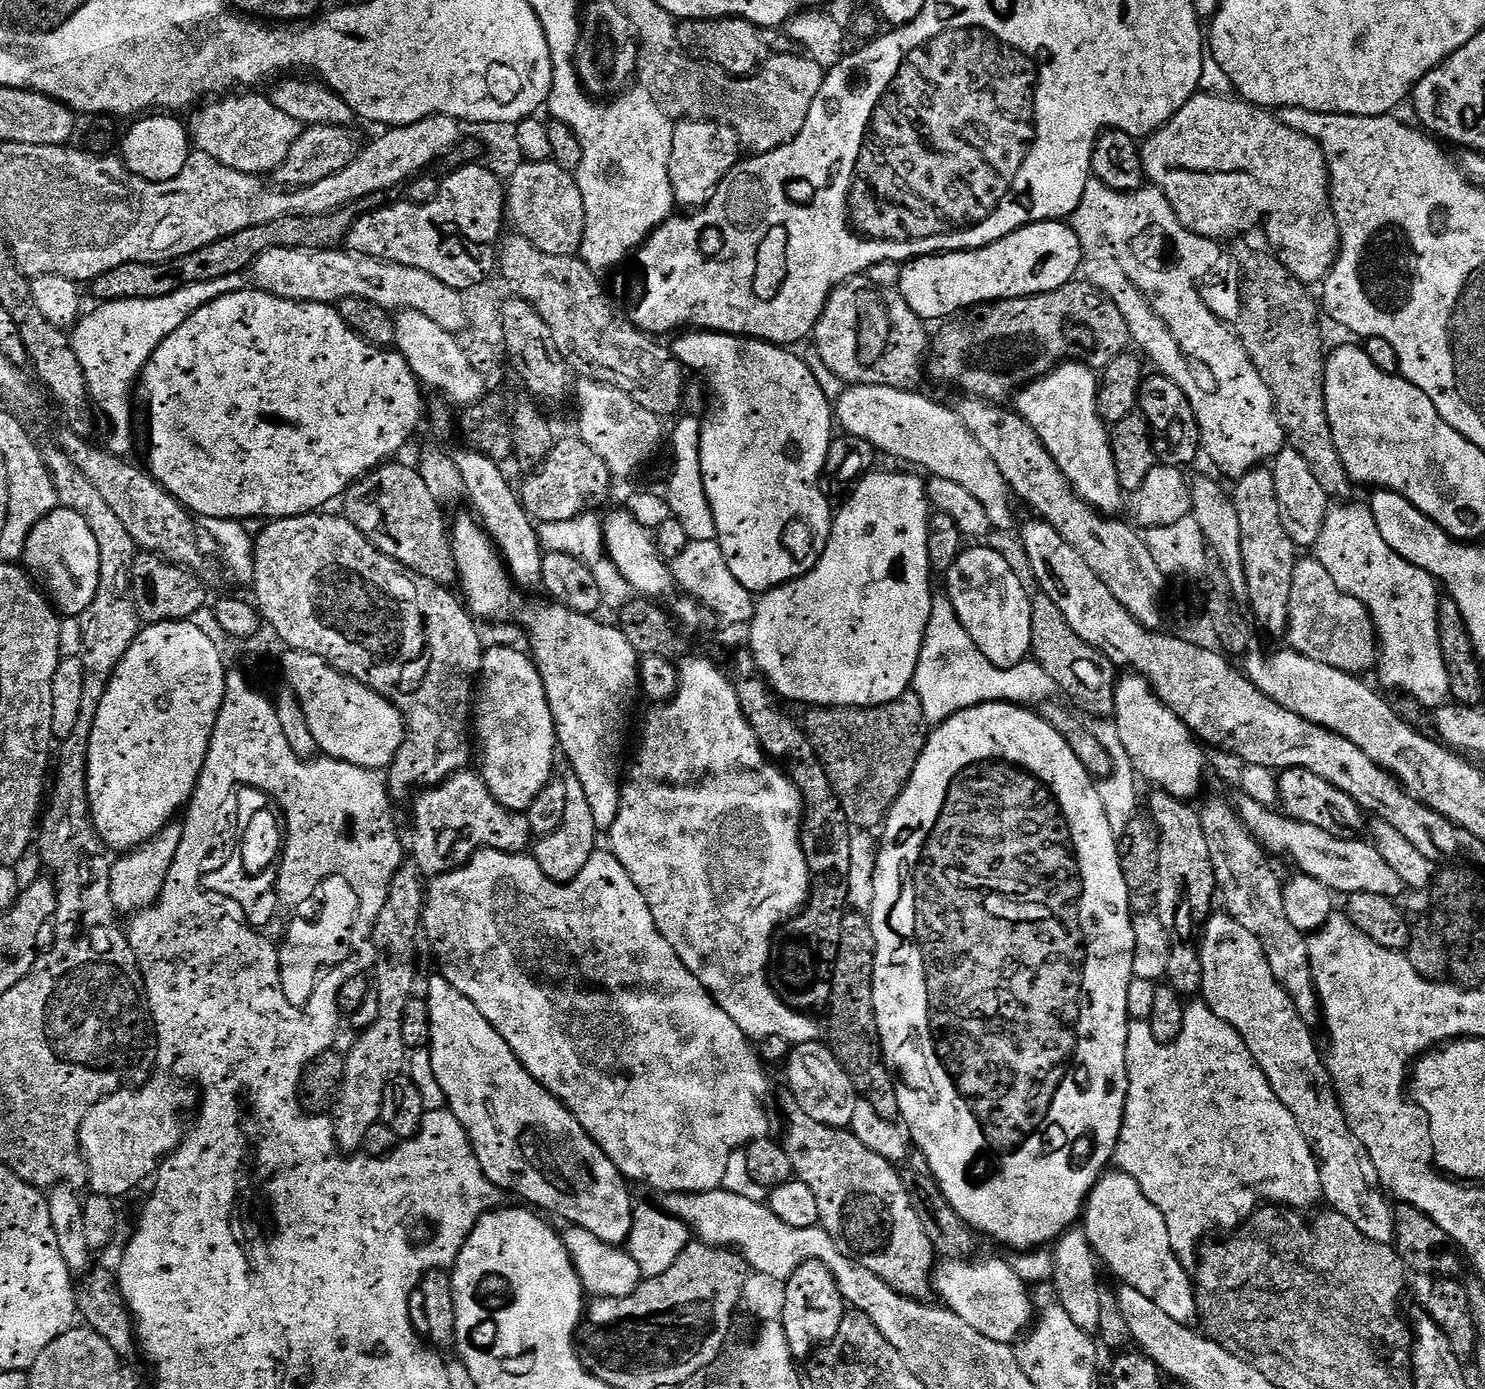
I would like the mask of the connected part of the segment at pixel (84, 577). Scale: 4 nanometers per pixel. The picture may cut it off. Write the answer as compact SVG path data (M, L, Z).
M59 507L46 518L42 518L38 526L30 530L22 564L46 593L49 601L65 617L68 615L77 618L94 602L99 586L99 546L90 525L81 513Z

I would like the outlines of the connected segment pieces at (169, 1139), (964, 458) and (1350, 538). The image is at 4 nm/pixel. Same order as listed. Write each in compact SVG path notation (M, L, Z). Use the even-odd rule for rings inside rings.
M159 1074L153 1075L151 1078L144 1081L143 1084L139 1086L125 1086L120 1089L119 1092L114 1093L112 1096L108 1096L102 1102L98 1102L95 1106L88 1111L86 1114L86 1118L82 1122L82 1130L80 1132L80 1146L83 1152L83 1156L85 1158L85 1162L89 1166L89 1180L88 1183L90 1185L91 1191L96 1191L95 1194L97 1197L104 1198L112 1198L110 1196L124 1196L128 1191L131 1190L135 1184L140 1184L144 1179L151 1177L153 1173L155 1173L156 1169L159 1168L161 1160L164 1157L174 1152L178 1145L180 1145L182 1139L182 1128L180 1132L180 1119L184 1116L184 1111L187 1110L188 1107L195 1105L198 1100L197 1093L193 1091L191 1087L187 1083L181 1082L179 1079L173 1078L168 1074L160 1074L164 1076L159 1076Z
M854 384L845 387L844 392L834 404L834 416L845 433L849 436L856 436L860 440L865 440L871 444L877 453L888 456L897 456L900 460L909 460L912 464L917 464L920 468L925 468L928 474L940 478L950 478L950 482L958 482L958 486L963 486L982 502L986 514L990 518L993 529L1017 527L1018 521L1012 517L1012 500L1014 493L1008 487L1006 478L1002 476L1002 470L994 466L994 458L986 454L986 450L978 444L974 434L956 416L951 407L943 408L940 404L935 404L928 396L920 396L919 391L904 391L894 389L886 385Z
M1367 503L1329 507L1322 534L1318 534L1318 542L1314 546L1314 559L1326 569L1337 589L1347 596L1358 598L1358 602L1366 605L1372 615L1372 620L1376 623L1378 673L1380 672L1381 682L1388 688L1401 688L1402 691L1417 696L1431 710L1439 709L1449 699L1451 686L1442 646L1439 645L1438 614L1442 592L1436 577L1406 562L1397 552L1390 550L1390 546L1386 546L1386 538L1382 538L1378 522L1374 520L1374 514Z

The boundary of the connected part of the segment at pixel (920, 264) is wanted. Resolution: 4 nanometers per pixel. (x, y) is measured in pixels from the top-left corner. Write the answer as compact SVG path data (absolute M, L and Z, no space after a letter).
M1060 220L1038 221L1004 236L998 242L984 248L972 248L968 252L941 252L935 256L917 256L907 261L900 269L898 296L905 300L910 310L925 322L947 321L959 308L972 308L975 304L988 306L1001 300L1018 300L1021 296L1037 296L1077 279L1084 255L1078 242L1078 234L1067 223Z

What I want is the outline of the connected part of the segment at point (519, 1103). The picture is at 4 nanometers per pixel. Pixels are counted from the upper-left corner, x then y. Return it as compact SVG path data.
M436 974L436 977L429 982L426 999L428 1001L428 1009L430 1010L430 1026L432 1027L430 1051L433 1060L434 1077L437 1078L439 1085L442 1086L442 1090L445 1091L448 1111L456 1115L458 1122L462 1122L462 1126L470 1138L472 1149L478 1158L478 1162L482 1166L482 1170L486 1174L486 1178L490 1178L490 1182L494 1182L496 1188L501 1190L507 1190L507 1188L509 1188L510 1191L517 1192L522 1199L529 1200L529 1202L524 1201L529 1205L537 1204L537 1206L532 1206L535 1206L537 1209L545 1208L545 1210L540 1209L545 1213L553 1212L554 1215L561 1216L562 1219L566 1220L564 1222L567 1222L569 1225L584 1227L586 1230L590 1231L591 1234L600 1238L602 1242L615 1246L623 1245L631 1234L634 1201L632 1202L631 1194L624 1189L624 1184L626 1185L625 1177L621 1176L620 1173L616 1171L614 1162L610 1162L607 1154L588 1137L584 1127L572 1117L571 1112L569 1112L555 1096L550 1095L549 1092L524 1069L520 1064L520 1059L512 1053L510 1046L502 1038L502 1034L498 1034L498 1030L494 1030L494 1026L490 1026L490 1022L486 1022L486 1018L482 1018L482 1014L474 1006L474 1002L470 1002L462 994L458 994L458 990L454 990L454 986L450 986L450 982L445 980L443 975Z

